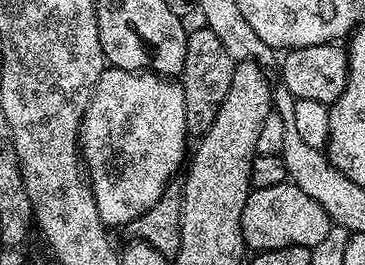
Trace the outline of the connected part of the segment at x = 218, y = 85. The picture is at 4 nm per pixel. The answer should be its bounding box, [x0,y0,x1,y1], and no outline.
[181,26,236,137]

